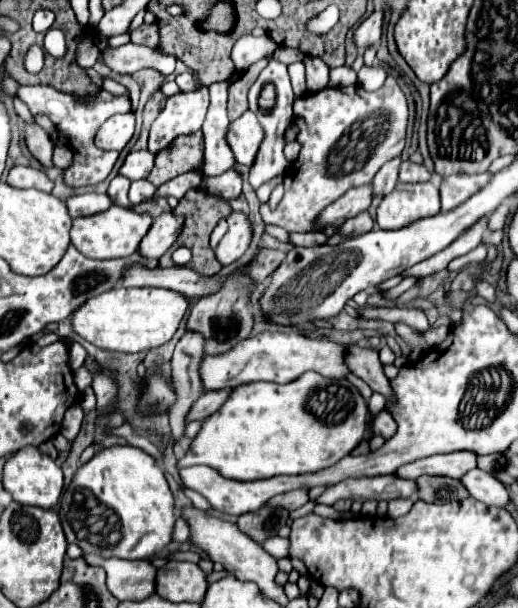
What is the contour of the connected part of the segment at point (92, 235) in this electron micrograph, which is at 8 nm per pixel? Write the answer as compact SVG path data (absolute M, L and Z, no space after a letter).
M113 205L111 209L97 213L93 217L79 217L73 221L71 229L71 243L73 247L89 259L117 259L129 257L139 249L141 239L147 235L153 219L149 213L137 213L135 209L125 209Z

